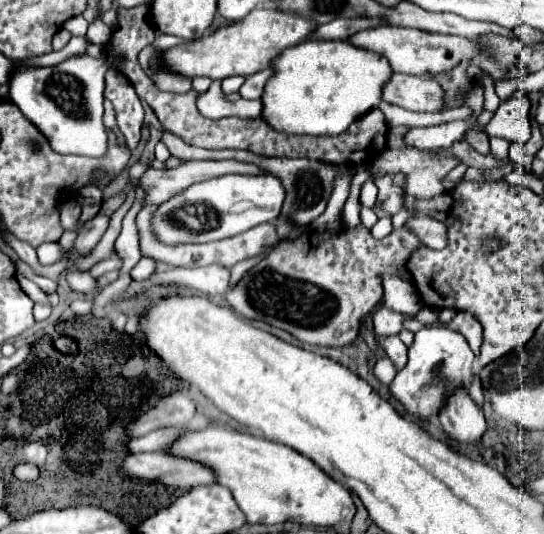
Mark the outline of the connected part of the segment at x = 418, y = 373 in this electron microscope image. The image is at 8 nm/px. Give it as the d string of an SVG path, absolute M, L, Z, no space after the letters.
M428 327L420 329L414 335L414 343L408 349L408 363L398 371L394 381L390 383L392 395L418 417L432 417L440 411L444 403L444 391L452 385L470 385L472 383L472 363L474 353L466 341L466 337L448 327Z

